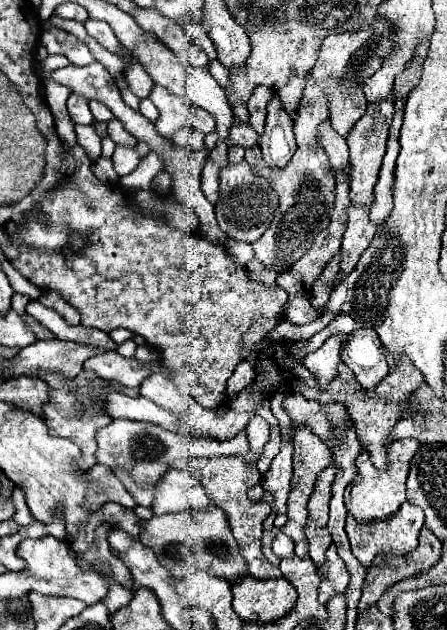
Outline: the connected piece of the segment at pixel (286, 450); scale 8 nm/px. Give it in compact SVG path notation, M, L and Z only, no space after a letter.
M281 444L281 452L275 456L275 462L271 462L271 468L263 474L263 488L269 490L275 500L271 510L277 514L287 512L287 496L289 496L289 482L291 482L291 460L293 460L293 444Z

